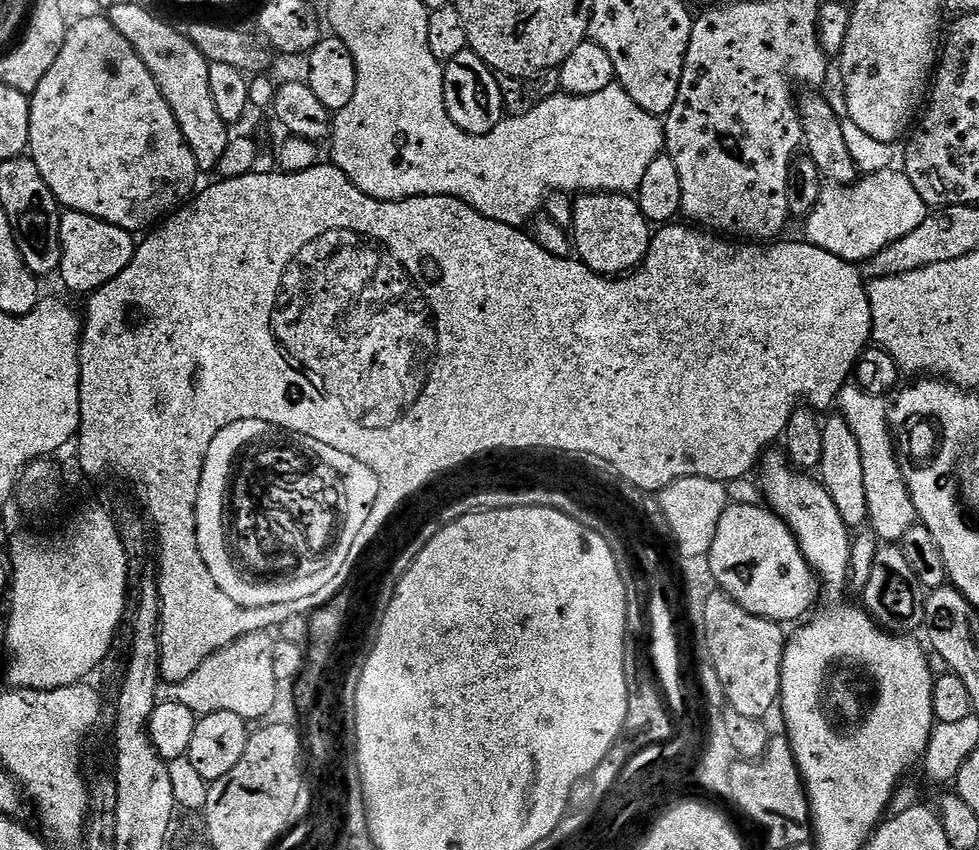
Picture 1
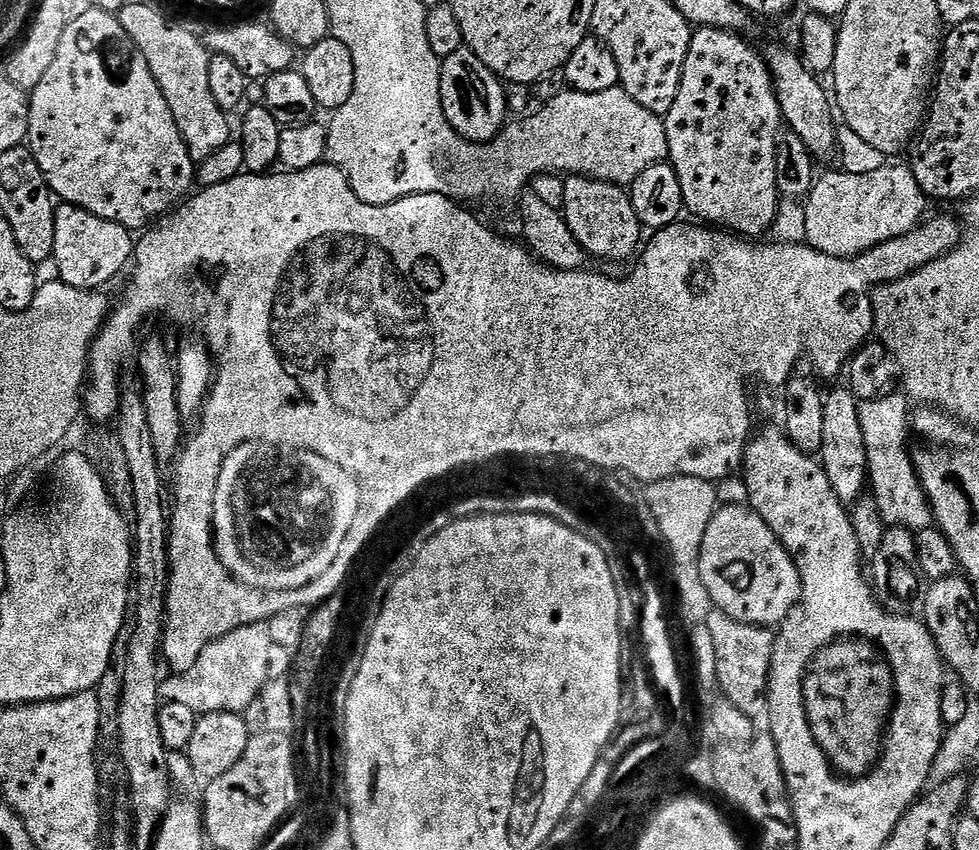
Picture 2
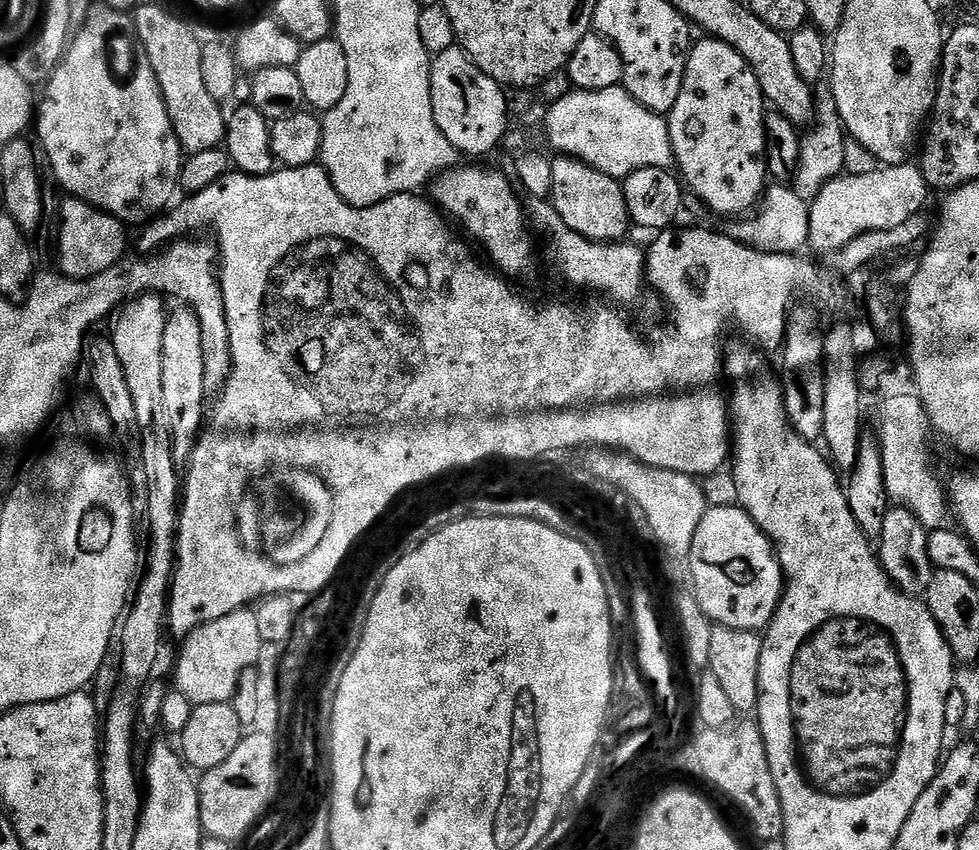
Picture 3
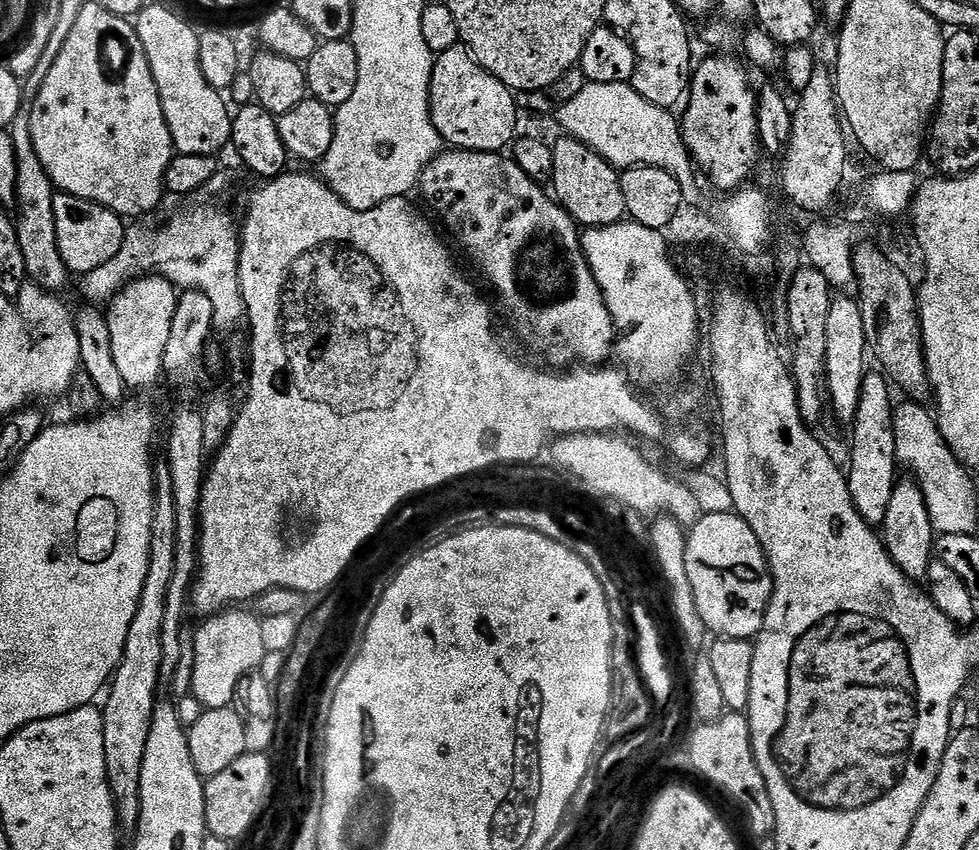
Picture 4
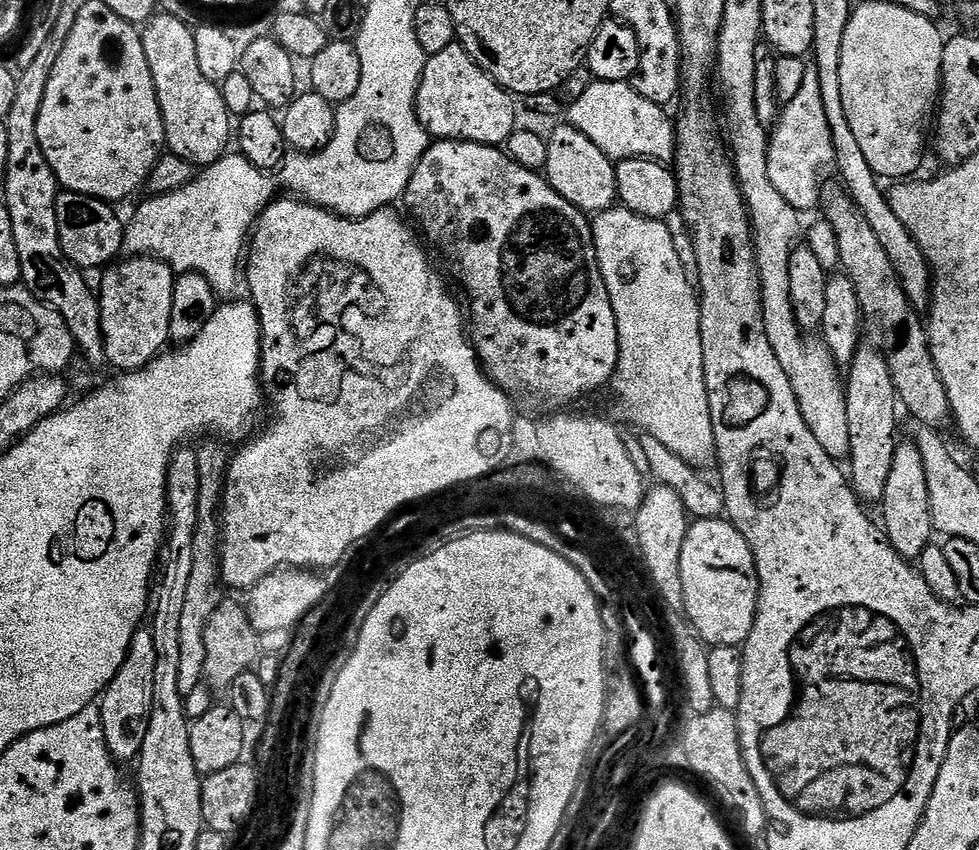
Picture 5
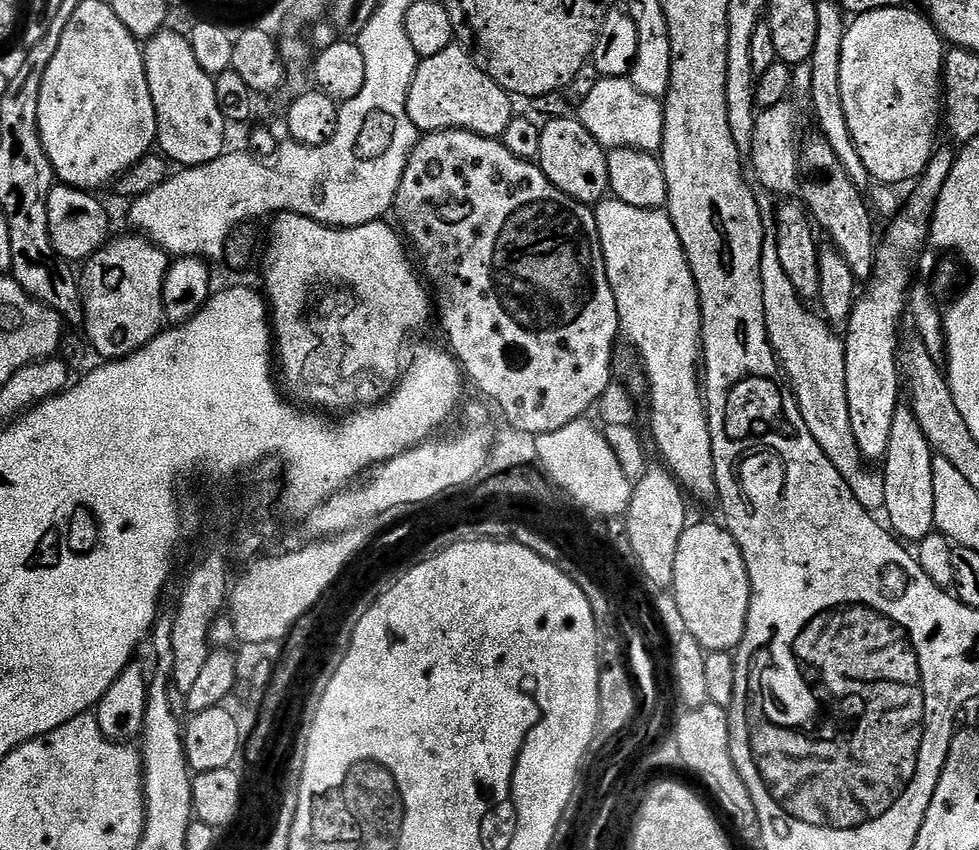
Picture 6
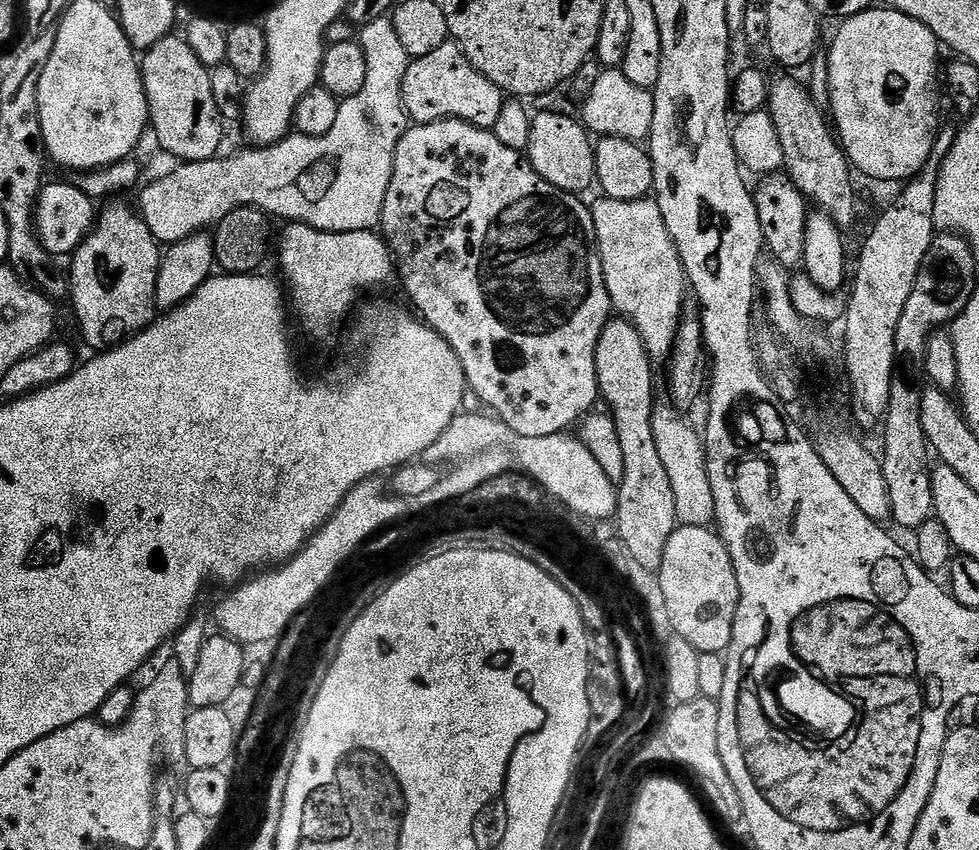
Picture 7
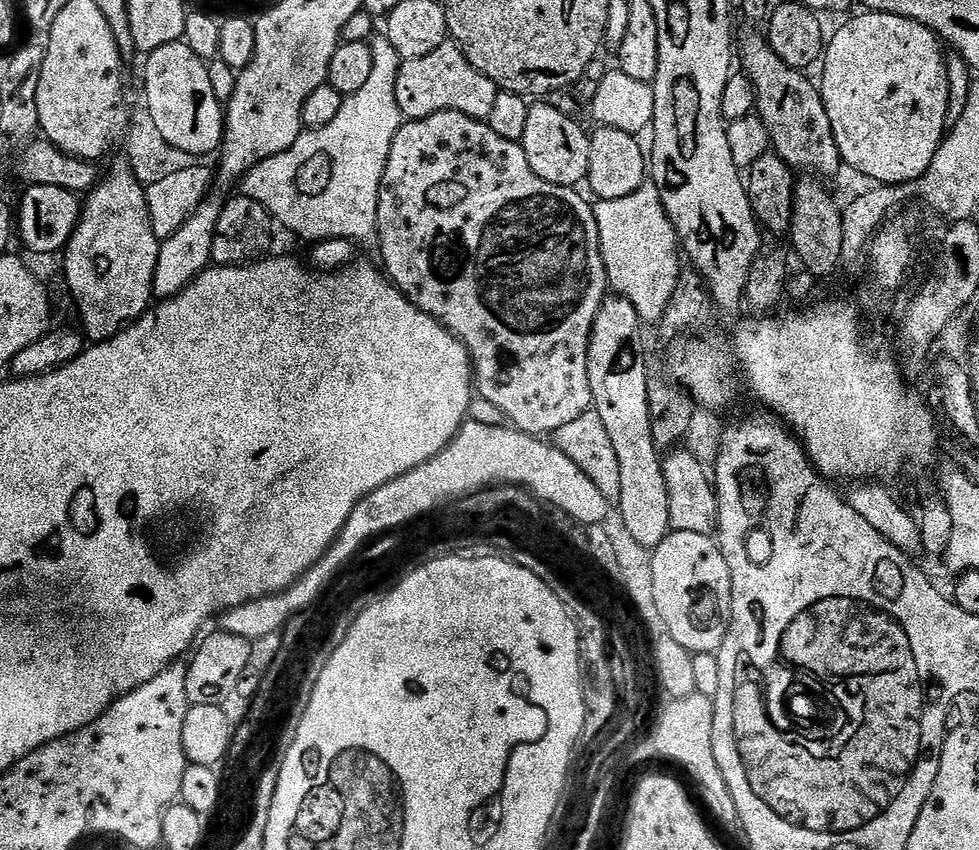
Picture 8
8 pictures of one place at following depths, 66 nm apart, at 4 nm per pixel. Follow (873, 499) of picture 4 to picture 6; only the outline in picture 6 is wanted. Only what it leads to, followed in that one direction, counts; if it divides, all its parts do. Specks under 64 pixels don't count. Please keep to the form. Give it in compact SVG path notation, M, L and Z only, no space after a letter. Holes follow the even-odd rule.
M941 145L935 149L926 169L917 179L916 188L908 202L906 210L891 221L888 233L882 236L876 254L876 268L872 271L871 280L867 281L865 290L857 299L843 333L844 353L846 354L846 402L850 406L850 427L854 429L854 438L858 441L858 450L864 455L865 461L883 461L886 446L890 446L891 423L894 422L894 410L902 402L902 377L898 367L898 340L900 334L900 311L905 311L908 302L908 291L914 283L912 267L916 264L916 255L930 240L930 215L942 192L946 179L953 168L957 151L955 147Z

